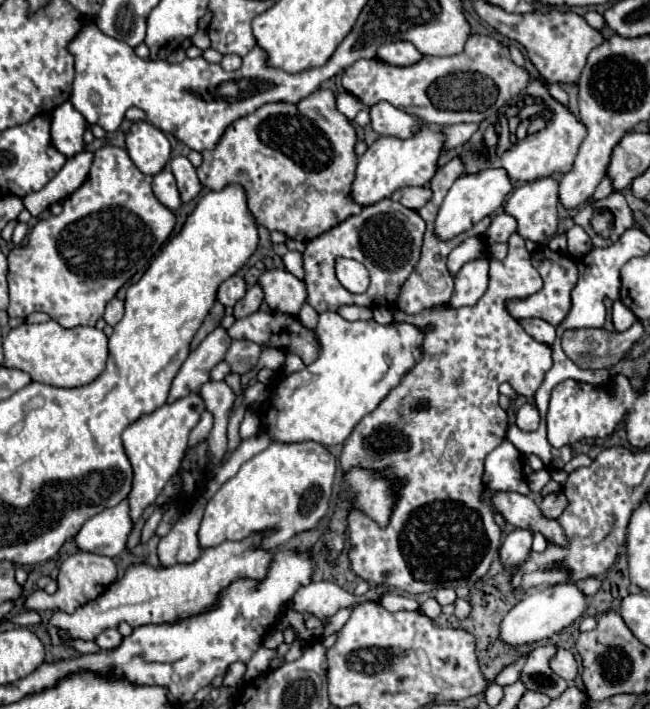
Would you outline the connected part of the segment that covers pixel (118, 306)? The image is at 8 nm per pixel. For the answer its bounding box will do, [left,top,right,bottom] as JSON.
[103,299,123,325]

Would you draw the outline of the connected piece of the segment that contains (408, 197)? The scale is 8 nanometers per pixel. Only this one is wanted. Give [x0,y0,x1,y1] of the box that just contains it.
[391,187,431,211]

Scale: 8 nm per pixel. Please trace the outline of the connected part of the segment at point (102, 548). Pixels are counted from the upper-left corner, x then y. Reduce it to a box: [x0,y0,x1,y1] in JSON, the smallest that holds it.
[75,499,135,557]

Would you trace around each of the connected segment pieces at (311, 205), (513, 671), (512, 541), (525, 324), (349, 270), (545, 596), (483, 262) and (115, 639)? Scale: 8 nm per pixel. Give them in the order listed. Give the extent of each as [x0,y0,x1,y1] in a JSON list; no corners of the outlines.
[[197,89,363,243],[497,657,527,687],[501,529,533,567],[521,319,555,345],[337,259,367,293],[499,585,587,647],[447,259,489,309],[97,629,123,651]]

